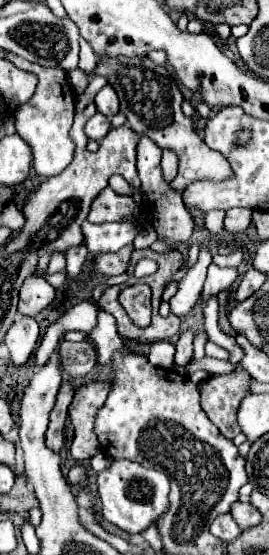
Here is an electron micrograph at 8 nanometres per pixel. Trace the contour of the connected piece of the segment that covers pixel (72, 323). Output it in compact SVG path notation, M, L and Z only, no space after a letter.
M80 301L76 303L72 309L68 309L58 321L54 321L42 341L40 341L40 347L36 351L36 361L34 361L34 369L40 369L46 359L52 355L52 351L56 349L58 345L58 339L66 333L66 331L84 331L88 333L94 325L96 325L96 313L98 313L98 307L96 303L92 301Z

